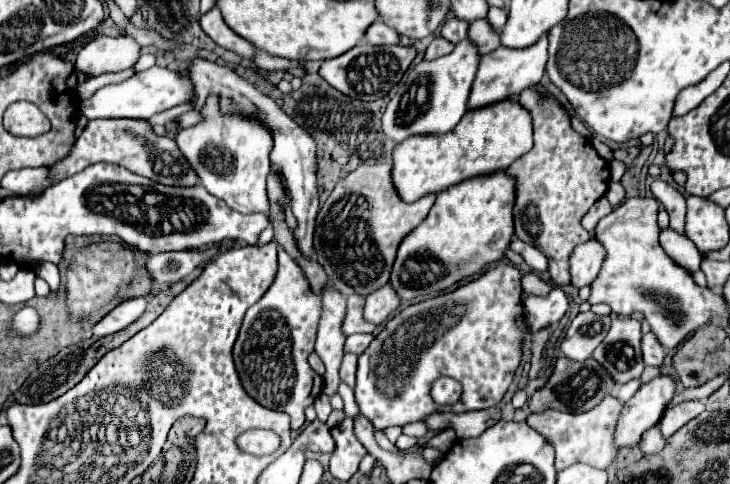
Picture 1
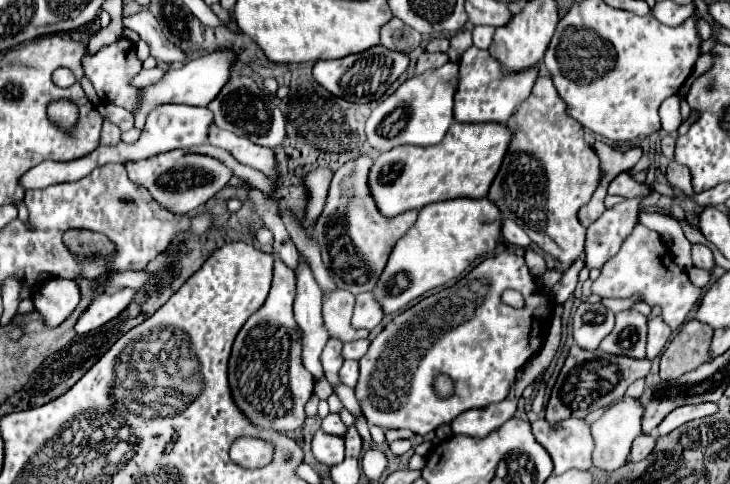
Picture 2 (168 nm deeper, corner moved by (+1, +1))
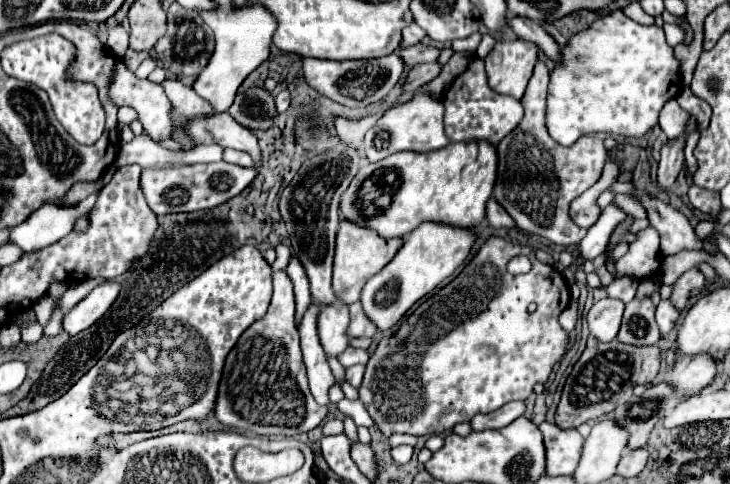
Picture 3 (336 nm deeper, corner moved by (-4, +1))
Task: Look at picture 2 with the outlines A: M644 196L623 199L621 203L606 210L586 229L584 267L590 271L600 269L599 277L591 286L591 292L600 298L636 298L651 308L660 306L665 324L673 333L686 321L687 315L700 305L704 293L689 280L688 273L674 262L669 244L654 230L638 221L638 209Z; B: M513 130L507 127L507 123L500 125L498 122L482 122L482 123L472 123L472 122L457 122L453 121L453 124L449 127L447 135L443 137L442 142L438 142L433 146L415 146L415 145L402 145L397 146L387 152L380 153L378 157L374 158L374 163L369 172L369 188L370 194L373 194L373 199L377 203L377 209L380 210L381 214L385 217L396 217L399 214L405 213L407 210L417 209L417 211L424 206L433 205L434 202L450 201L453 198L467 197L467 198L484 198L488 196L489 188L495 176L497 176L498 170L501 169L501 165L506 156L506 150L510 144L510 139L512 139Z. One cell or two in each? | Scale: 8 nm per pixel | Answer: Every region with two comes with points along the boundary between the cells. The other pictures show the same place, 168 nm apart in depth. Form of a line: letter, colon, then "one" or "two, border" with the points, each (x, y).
A: two, border (638, 221), (619, 249), (600, 269)
B: one

